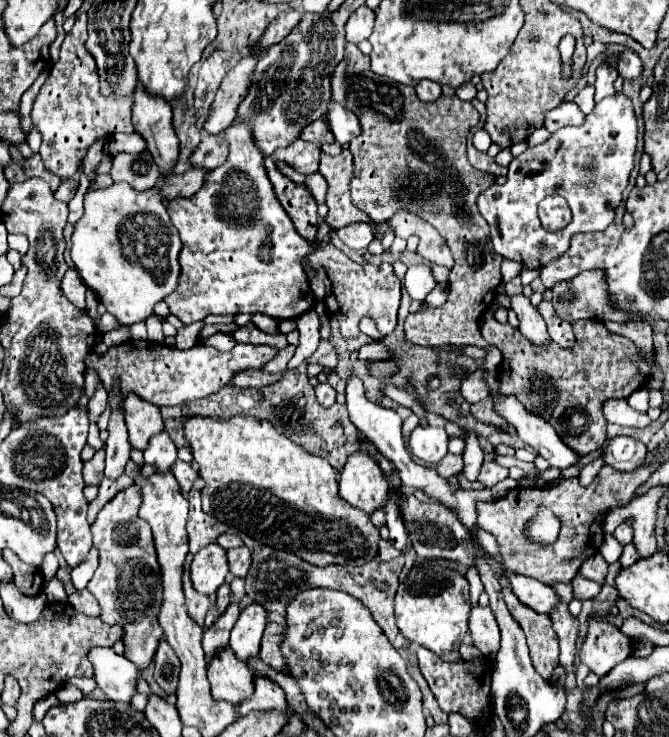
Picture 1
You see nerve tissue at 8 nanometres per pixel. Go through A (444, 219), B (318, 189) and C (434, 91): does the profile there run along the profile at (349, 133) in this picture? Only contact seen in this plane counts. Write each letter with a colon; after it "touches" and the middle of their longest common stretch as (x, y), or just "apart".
A: touches (353, 112)
B: apart
C: apart

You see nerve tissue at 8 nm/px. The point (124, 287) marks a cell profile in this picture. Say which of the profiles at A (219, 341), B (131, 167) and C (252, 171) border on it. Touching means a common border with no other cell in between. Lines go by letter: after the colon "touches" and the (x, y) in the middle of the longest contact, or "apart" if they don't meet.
A: apart
B: touches (133, 187)
C: touches (179, 253)

